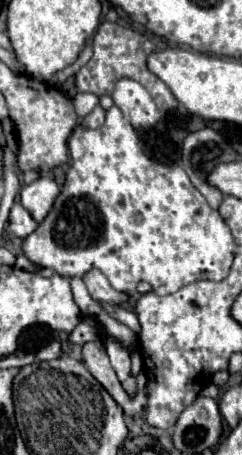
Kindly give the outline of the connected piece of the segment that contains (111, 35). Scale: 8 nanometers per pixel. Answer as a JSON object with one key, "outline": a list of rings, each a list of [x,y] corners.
{"outline":[[[104,20],[98,26],[96,36],[94,36],[94,56],[75,75],[75,85],[78,92],[86,91],[92,92],[96,96],[106,96],[106,94],[112,94],[112,88],[114,88],[116,80],[130,78],[130,80],[140,82],[152,94],[152,98],[154,98],[154,102],[156,102],[156,106],[162,114],[166,114],[168,110],[178,108],[178,100],[174,98],[170,88],[158,76],[154,76],[146,66],[146,60],[154,50],[156,50],[154,42],[150,42],[144,34],[140,34],[132,28],[122,28],[118,24],[112,24],[112,22]]]}

